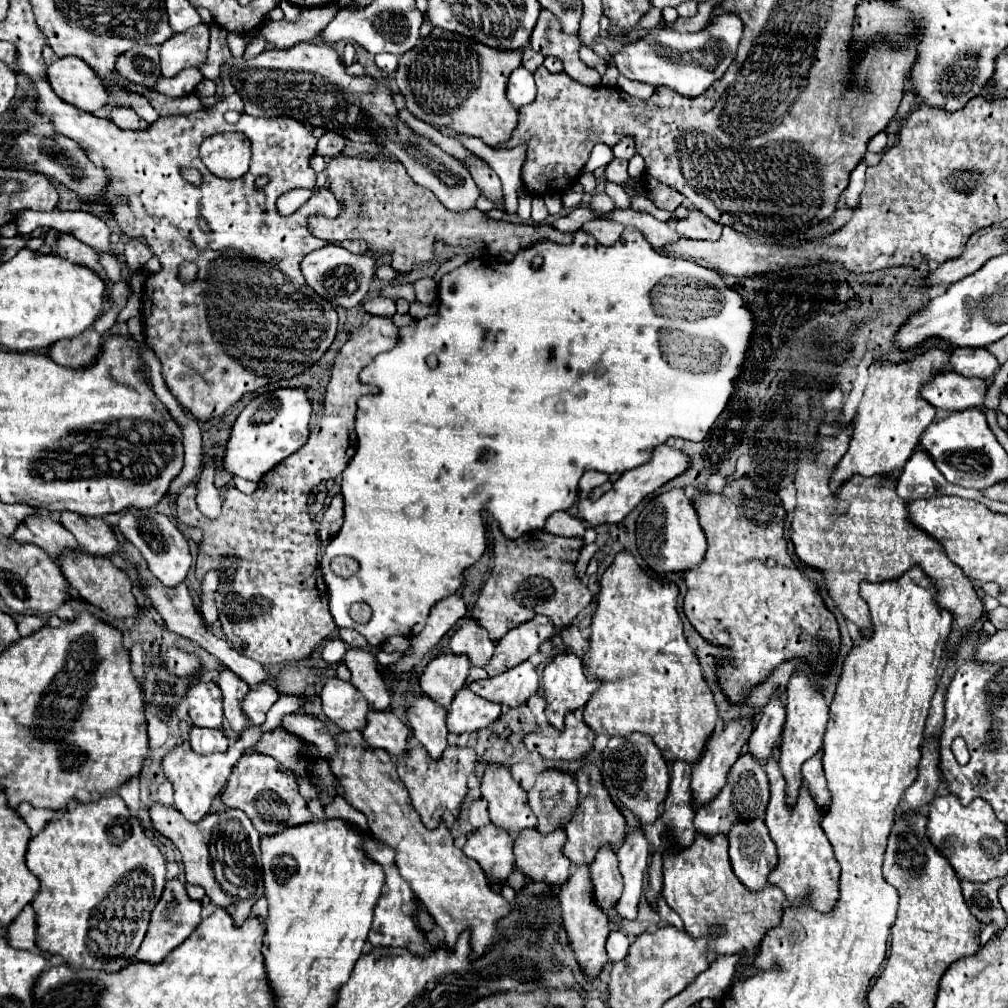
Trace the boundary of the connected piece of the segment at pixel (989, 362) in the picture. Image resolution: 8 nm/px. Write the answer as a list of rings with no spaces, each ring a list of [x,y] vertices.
[[[952,350],[950,354],[950,366],[954,372],[962,376],[976,376],[990,380],[1000,364],[988,350]]]

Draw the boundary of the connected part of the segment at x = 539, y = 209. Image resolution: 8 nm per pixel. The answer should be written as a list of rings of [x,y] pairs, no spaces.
[[[536,196],[536,198],[532,200],[532,220],[534,220],[534,222],[544,222],[548,216],[550,216],[550,214],[548,214],[548,208],[544,206],[544,200],[542,200],[540,196]]]

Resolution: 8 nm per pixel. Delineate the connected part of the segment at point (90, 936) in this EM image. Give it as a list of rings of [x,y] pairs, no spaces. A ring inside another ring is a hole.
[[[104,796],[98,802],[78,804],[78,808],[64,812],[60,820],[54,820],[54,822],[46,824],[46,828],[36,838],[30,840],[26,862],[28,862],[30,872],[40,880],[40,892],[34,898],[32,908],[36,912],[36,946],[42,952],[60,954],[72,970],[92,968],[92,970],[104,970],[104,972],[118,972],[130,960],[134,960],[134,956],[136,956],[136,952],[138,952],[138,948],[144,940],[144,934],[148,930],[150,914],[152,914],[154,906],[158,904],[158,900],[162,896],[162,890],[164,890],[164,884],[166,884],[166,860],[164,860],[162,852],[152,844],[152,840],[144,834],[144,828],[140,826],[140,822],[130,816],[130,812],[128,812],[128,808],[126,808],[126,804],[122,802],[120,796]]]

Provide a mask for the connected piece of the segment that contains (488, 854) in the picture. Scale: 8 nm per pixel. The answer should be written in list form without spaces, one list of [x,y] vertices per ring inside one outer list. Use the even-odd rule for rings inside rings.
[[[484,826],[468,836],[464,854],[480,864],[490,884],[504,884],[514,870],[514,838],[496,826]]]

